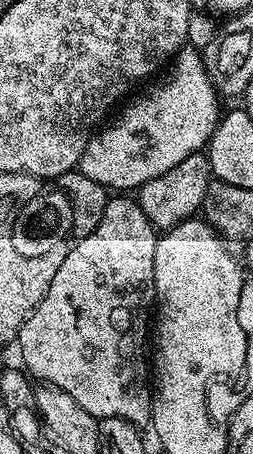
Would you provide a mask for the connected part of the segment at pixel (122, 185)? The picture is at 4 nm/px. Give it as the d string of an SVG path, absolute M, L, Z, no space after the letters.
M190 45L183 47L165 74L154 82L115 123L107 122L90 136L80 170L92 181L126 193L129 187L143 187L152 177L168 173L172 165L180 165L180 161L199 154L209 144L220 118L220 96L206 71L201 50Z

